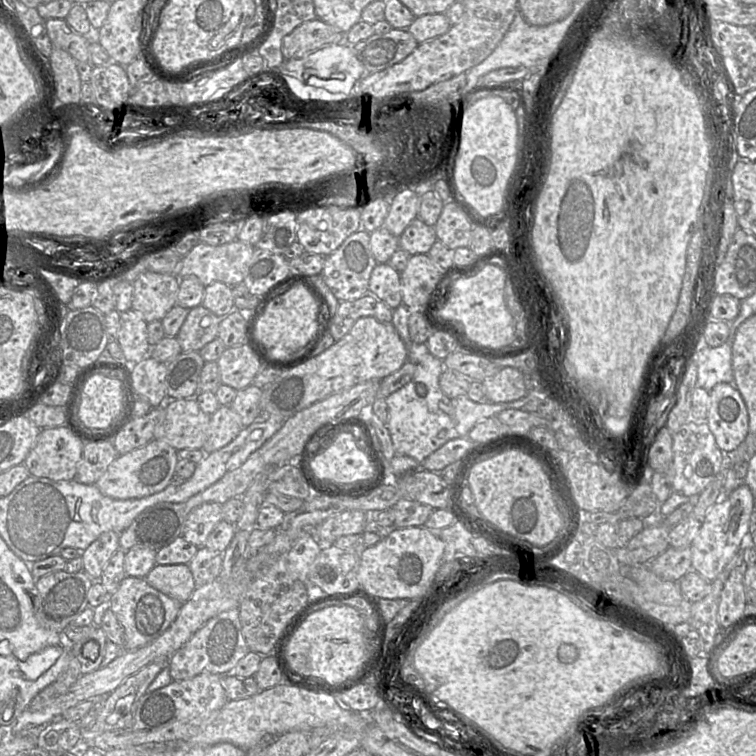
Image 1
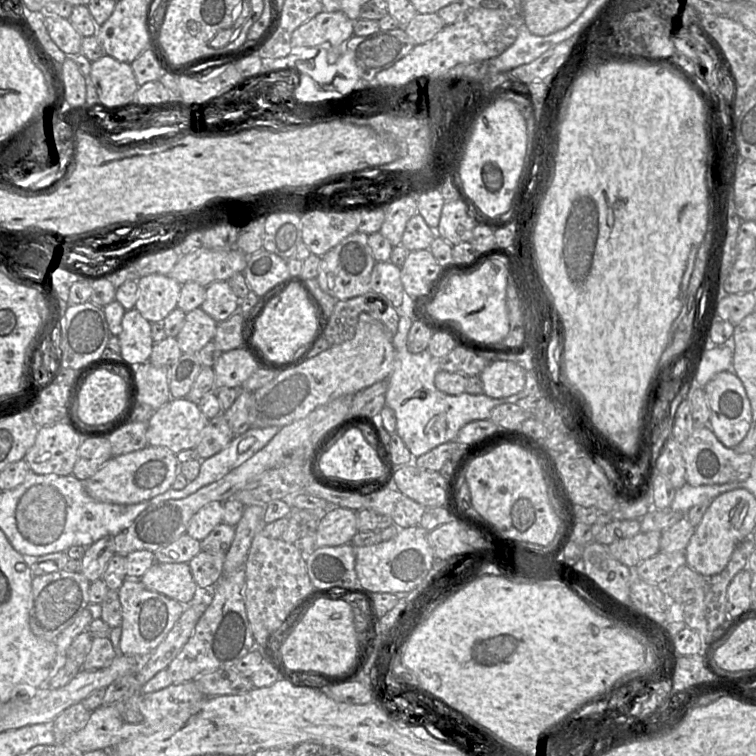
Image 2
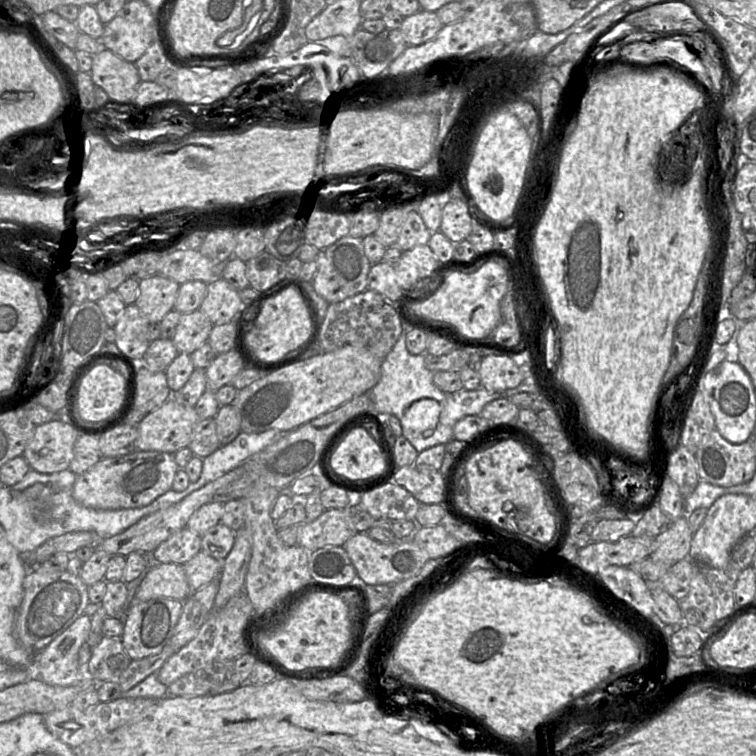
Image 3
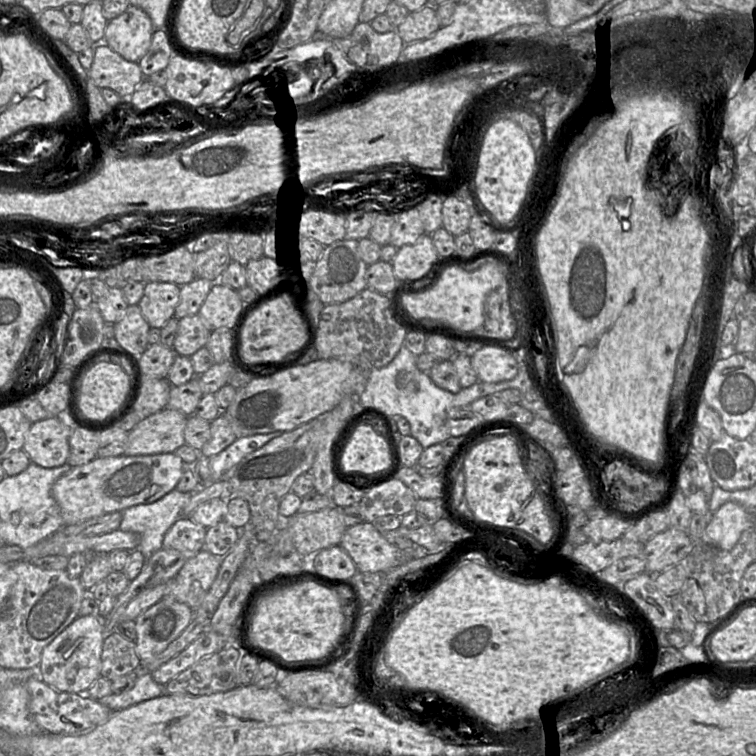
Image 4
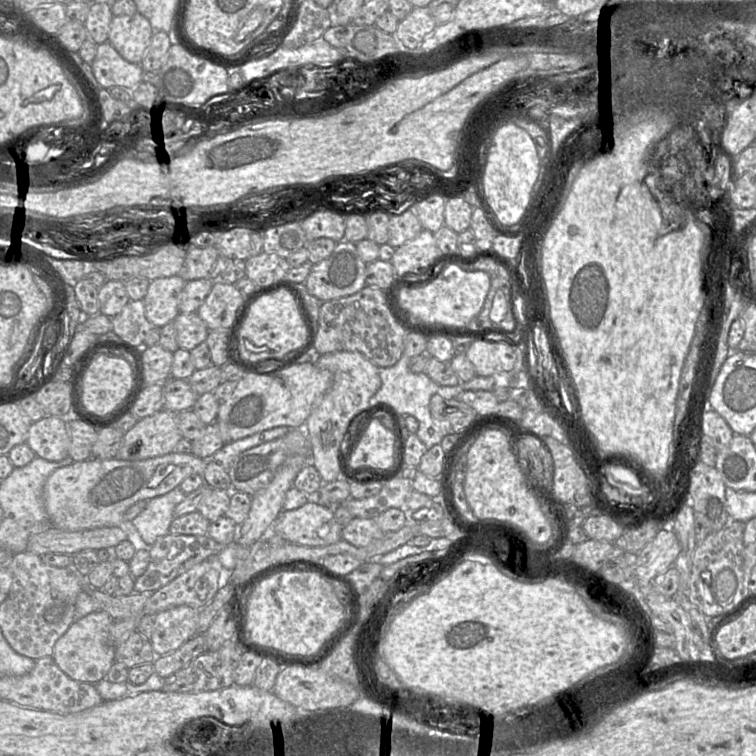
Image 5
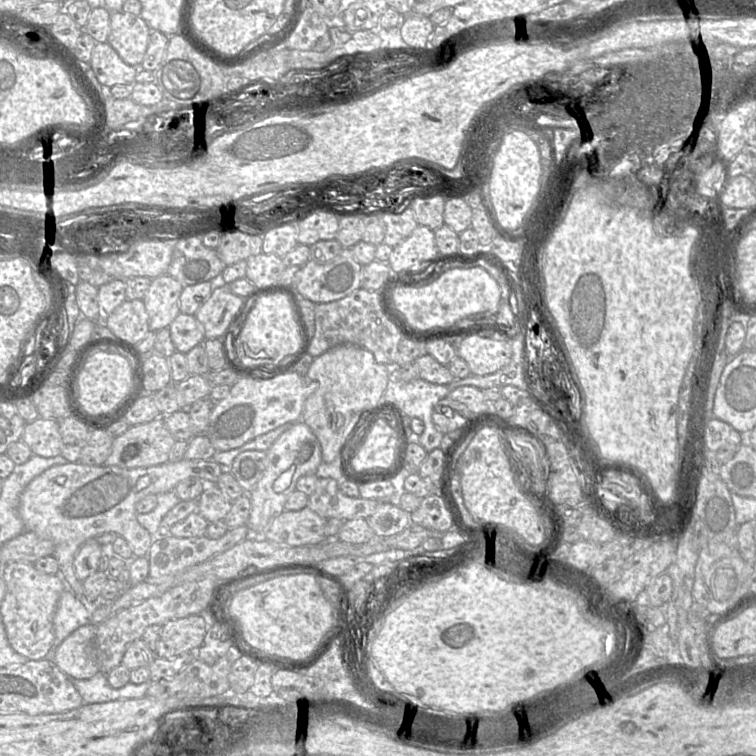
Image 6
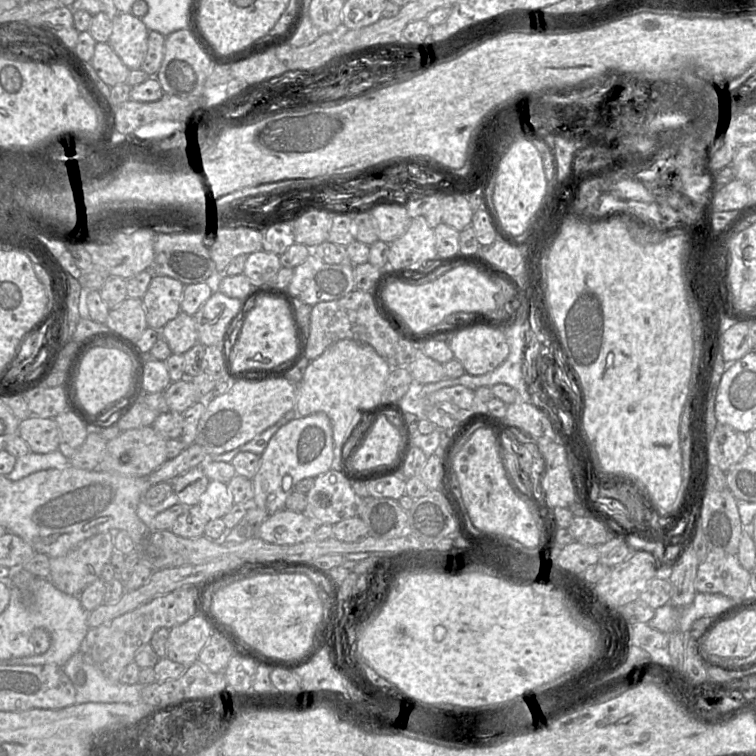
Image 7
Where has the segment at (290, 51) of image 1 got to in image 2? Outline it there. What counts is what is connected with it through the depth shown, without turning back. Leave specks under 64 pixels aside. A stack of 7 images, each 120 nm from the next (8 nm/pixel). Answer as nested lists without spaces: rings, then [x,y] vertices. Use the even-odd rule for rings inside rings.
[[[322,11],[292,33],[292,48],[315,47],[329,42],[334,55],[339,57],[344,53],[347,41],[354,35],[353,24],[354,21],[341,11]]]

